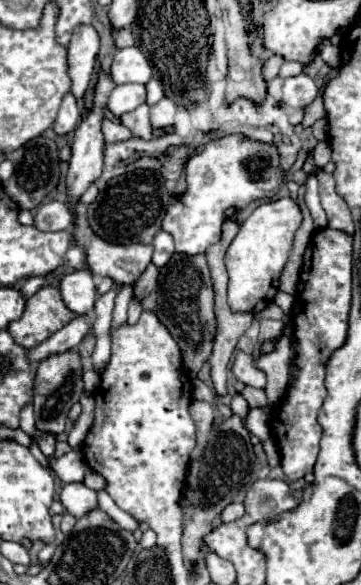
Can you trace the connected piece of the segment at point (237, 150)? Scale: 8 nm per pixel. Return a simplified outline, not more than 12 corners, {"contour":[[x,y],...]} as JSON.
{"contour":[[241,134],[187,160],[161,228],[175,250],[219,242],[229,206],[283,184],[275,146]]}

